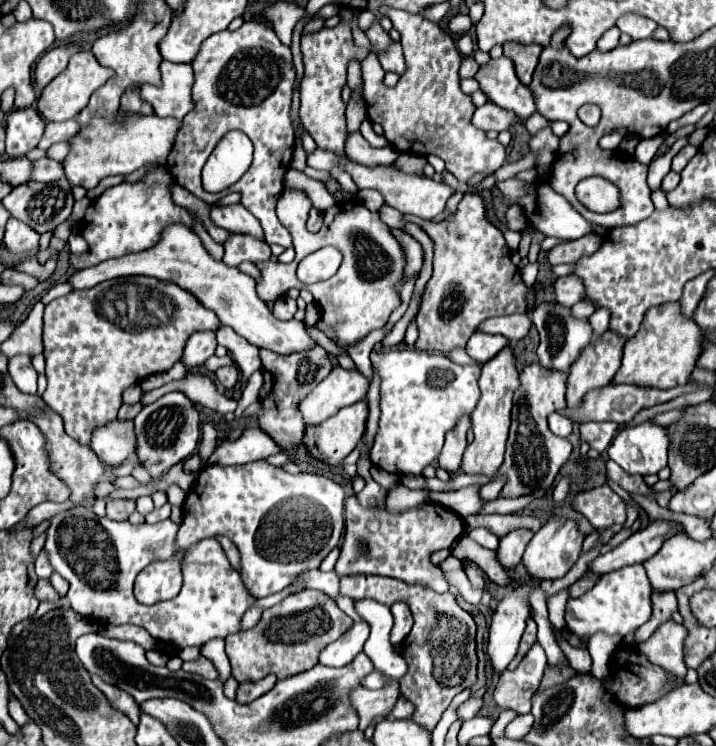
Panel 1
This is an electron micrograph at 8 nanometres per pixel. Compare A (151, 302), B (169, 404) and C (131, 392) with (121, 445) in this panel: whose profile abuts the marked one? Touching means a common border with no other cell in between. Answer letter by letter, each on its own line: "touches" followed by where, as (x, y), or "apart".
A: touches (98, 426)
B: touches (135, 438)
C: apart

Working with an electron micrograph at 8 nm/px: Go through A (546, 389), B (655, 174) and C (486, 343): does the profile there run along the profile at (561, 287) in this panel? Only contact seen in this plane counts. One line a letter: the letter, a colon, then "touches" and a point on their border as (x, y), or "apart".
A: apart
B: apart
C: apart

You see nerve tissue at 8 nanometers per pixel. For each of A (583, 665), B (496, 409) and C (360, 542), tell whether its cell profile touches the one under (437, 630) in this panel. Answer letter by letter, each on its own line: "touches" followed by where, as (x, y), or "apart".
A: apart
B: apart
C: touches (396, 578)

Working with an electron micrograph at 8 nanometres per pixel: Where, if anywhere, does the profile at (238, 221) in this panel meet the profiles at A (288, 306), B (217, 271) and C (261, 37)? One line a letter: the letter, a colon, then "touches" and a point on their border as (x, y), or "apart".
A: apart
B: apart
C: touches (254, 216)

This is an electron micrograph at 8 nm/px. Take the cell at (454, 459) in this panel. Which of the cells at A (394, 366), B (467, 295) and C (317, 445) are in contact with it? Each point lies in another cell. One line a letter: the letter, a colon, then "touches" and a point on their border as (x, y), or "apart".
A: touches (447, 433)
B: apart
C: apart

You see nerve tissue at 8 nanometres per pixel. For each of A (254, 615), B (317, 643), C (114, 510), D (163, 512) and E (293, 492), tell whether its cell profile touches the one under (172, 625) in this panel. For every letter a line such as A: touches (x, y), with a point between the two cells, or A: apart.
A: touches (243, 616)
B: touches (232, 633)
C: touches (114, 519)
D: touches (157, 522)
E: touches (245, 584)

